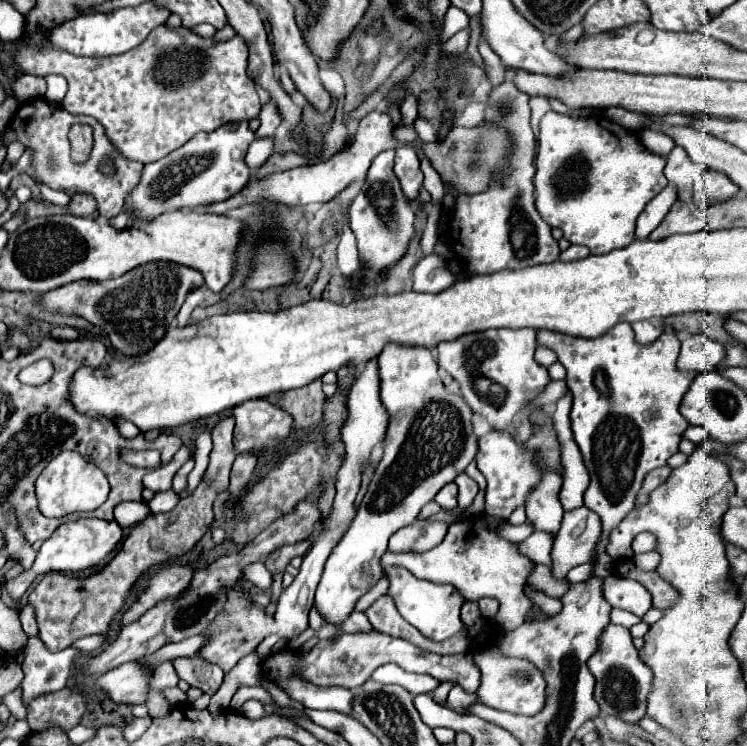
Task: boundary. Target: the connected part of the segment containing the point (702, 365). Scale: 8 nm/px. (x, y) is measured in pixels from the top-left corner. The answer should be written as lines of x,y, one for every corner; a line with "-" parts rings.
696,334
682,340
678,368
708,372
716,370
722,360
724,360
724,346
710,340
708,336

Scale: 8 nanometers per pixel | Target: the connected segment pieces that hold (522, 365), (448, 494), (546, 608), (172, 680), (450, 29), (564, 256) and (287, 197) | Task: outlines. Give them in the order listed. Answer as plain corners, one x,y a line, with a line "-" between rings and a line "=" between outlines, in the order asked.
532,328
488,330
464,336
456,342
438,344
438,364
460,384
468,406
474,412
478,406
478,412
492,430
504,430
518,444
524,444
524,440
536,434
536,424
530,420
536,410
534,400
550,384
548,370
534,360
534,350
536,332
=
452,482
452,484
446,484
438,494
436,494
436,502
444,508
444,510
454,510
458,508
458,486
=
536,592
534,600
536,600
536,604
542,608
542,612
548,614
548,616
556,616
556,614
560,614
560,610
562,610
562,602
560,602
560,600
554,600
554,598
546,596
546,594
538,594
538,592
=
172,662
160,664
152,676
152,682
150,682
152,690
166,690
166,688
172,688
176,684
178,684
178,676
172,668
=
451,4
444,14
444,42
462,28
468,28
468,14
=
574,244
574,246
570,246
568,250
560,252
560,260
564,260
564,262
568,262
568,260
580,260
580,258
586,258
588,254
590,254
588,248
=
374,110
364,120
360,120
356,138
354,138
354,142
344,152
338,152
330,160
320,162
320,164
298,166
298,168
292,168
292,170
276,172
276,174
272,174
266,180
252,182
250,188
242,190
240,194
228,198
228,200
204,206
204,210
209,213
224,214
230,208
238,208
242,204
250,204
250,202
256,202
256,200
258,202
272,200
272,202
282,202
282,204
288,204
288,206
306,206
306,204
312,204
312,202
320,202
320,204
328,202
336,194
340,194
348,184
352,184
358,178
364,178
366,172
368,172
368,168
370,168
370,164
372,164
372,160
380,152
390,150
390,148
402,148
402,146
410,146
412,148
412,144
400,142
394,136
394,128
396,126
394,126
392,118
386,112

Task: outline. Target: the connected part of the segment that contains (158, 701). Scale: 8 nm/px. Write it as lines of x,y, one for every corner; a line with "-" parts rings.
148,692
144,704
146,704
146,708
148,708
150,718
164,716
164,714
168,714
168,710
170,710
170,704
164,700
164,696
162,696
162,694
154,694
154,692

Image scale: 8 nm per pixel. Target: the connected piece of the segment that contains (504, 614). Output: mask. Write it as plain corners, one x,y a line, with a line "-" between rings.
488,514
464,518
462,522
456,522
450,526
446,538
426,552
404,552
382,558
382,570
388,566
402,566
416,574
418,578
432,580
436,584
452,584
456,590
464,596
464,600
478,602
484,596
496,598
500,602
500,610
494,616
494,624
500,630
514,630
516,626
522,625
522,616
525,616
532,606
532,602
526,597
520,597
524,584
528,582
528,576
534,570
534,560
520,554
520,548
516,542
508,542
498,528
506,524
502,518
494,518

